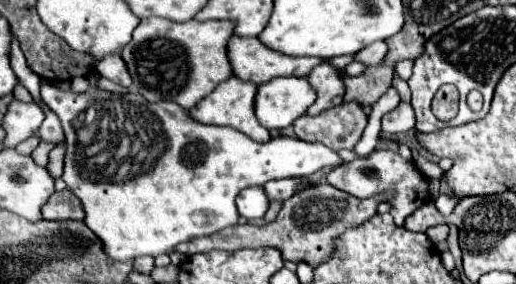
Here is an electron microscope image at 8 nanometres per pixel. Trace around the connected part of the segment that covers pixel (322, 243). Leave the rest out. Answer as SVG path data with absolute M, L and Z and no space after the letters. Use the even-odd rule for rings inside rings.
M327 183L313 185L309 189L303 189L295 193L291 199L285 201L277 221L255 227L255 225L231 225L225 227L213 235L207 237L197 237L191 241L185 241L175 247L175 251L183 255L195 255L195 253L205 253L211 249L223 249L223 251L237 251L237 249L257 249L257 247L275 247L281 251L283 259L299 263L305 261L313 267L317 267L329 253L333 253L333 239L339 237L345 229L353 225L361 225L361 221L367 221L377 213L377 205L393 197L393 193L379 193L369 199L357 199L349 193L341 193L339 189L333 189Z

